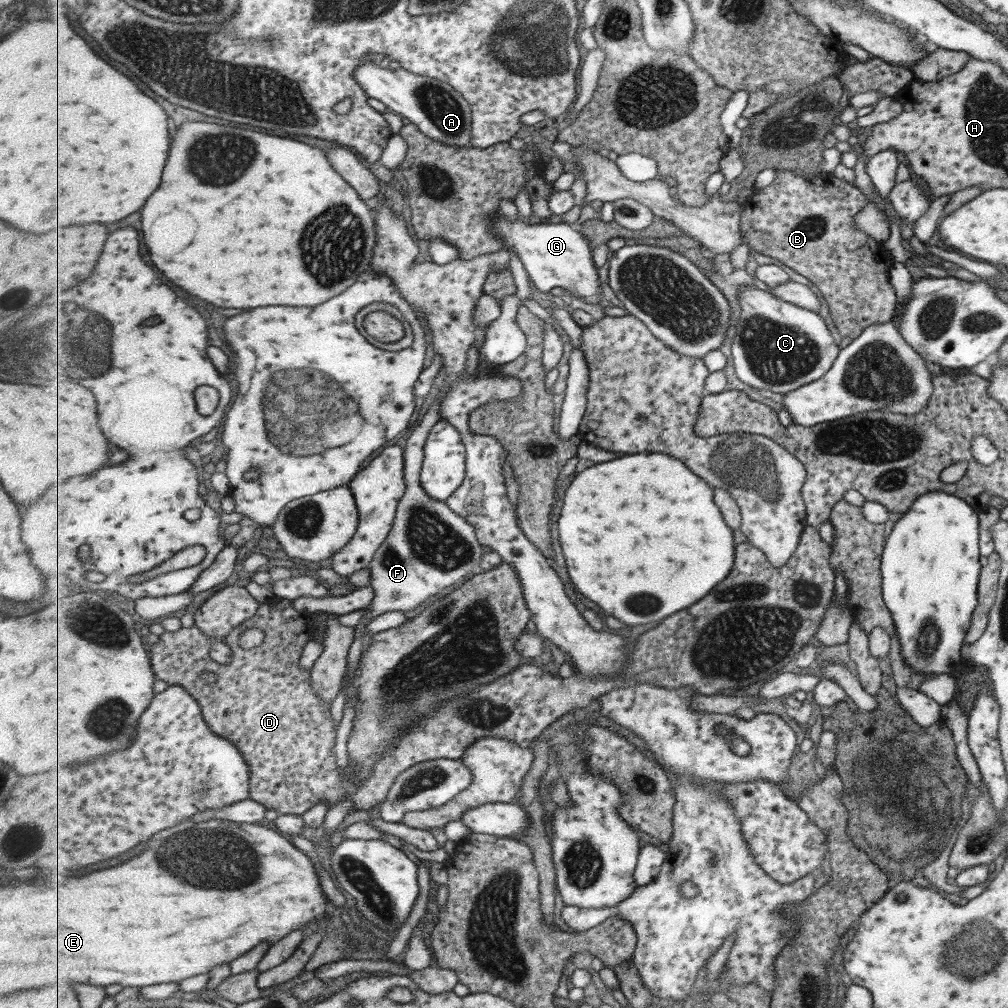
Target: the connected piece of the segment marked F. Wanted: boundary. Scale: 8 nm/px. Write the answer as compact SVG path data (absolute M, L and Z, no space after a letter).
M435 399L429 411L423 416L420 423L413 429L405 445L406 459L406 483L407 490L405 496L398 504L398 515L395 518L394 526L386 542L381 549L374 554L372 560L370 585L375 589L375 598L366 609L366 613L356 625L355 640L349 648L347 656L347 670L344 676L344 684L329 706L333 724L338 726L342 717L342 707L345 700L346 684L352 679L355 669L358 667L360 656L364 651L367 640L363 637L366 626L377 616L386 612L407 612L417 608L419 604L427 602L429 598L441 594L441 590L448 588L452 590L461 587L465 580L473 572L477 573L477 568L482 566L482 558L487 551L478 539L477 532L473 524L465 517L459 516L454 512L445 501L433 498L422 485L422 466L425 456L425 443L429 438L432 428L440 420L440 400Z

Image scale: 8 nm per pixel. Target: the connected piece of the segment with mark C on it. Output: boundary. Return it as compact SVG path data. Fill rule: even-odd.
M741 288L738 296L742 313L731 352L739 380L756 389L787 394L823 377L840 350L818 314L785 302L768 290Z

